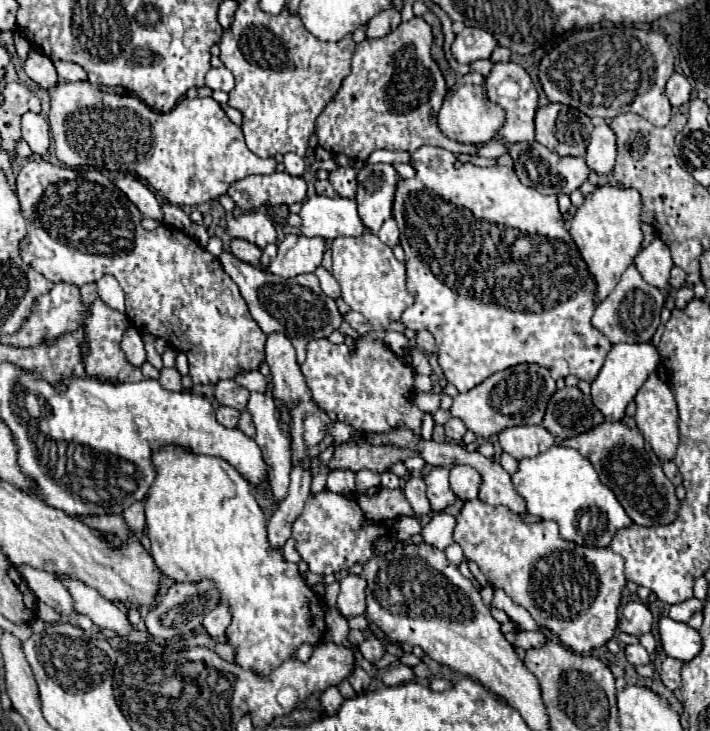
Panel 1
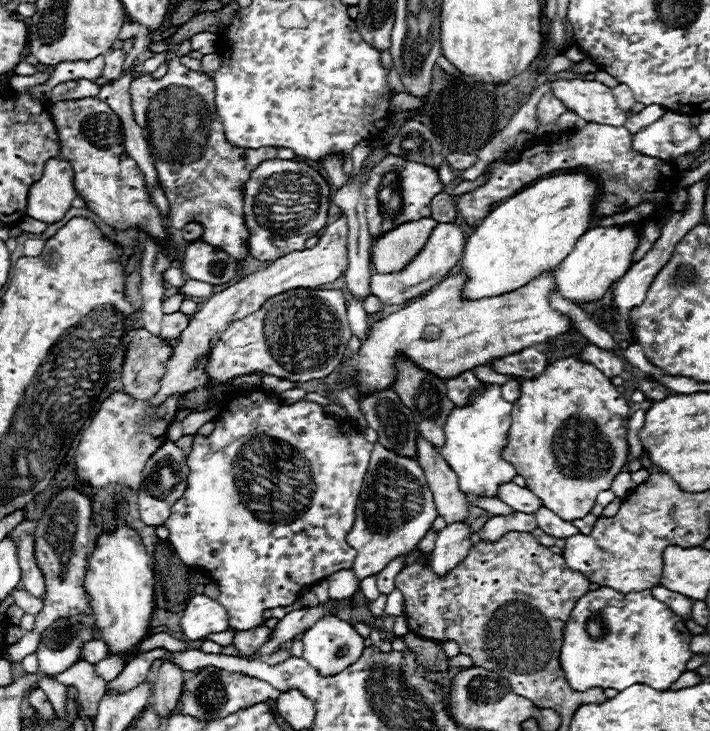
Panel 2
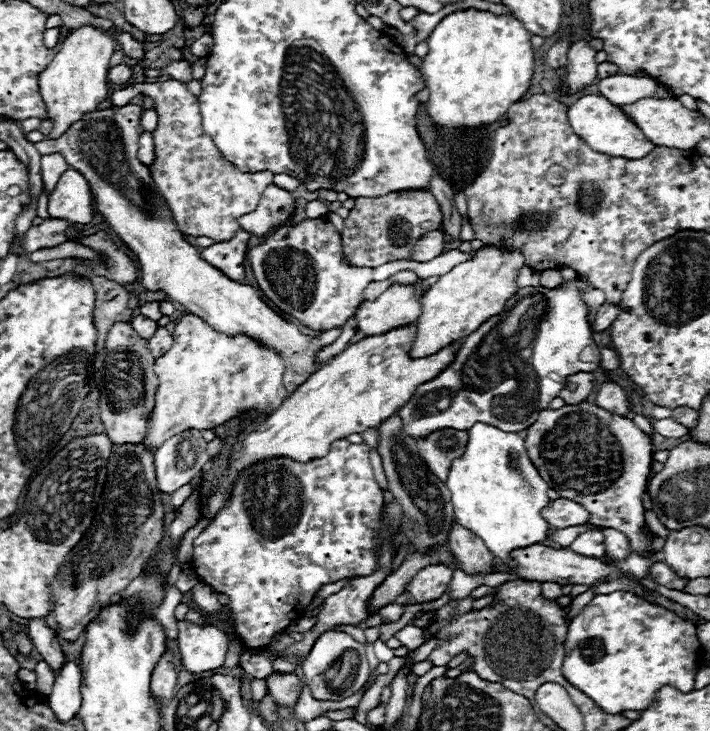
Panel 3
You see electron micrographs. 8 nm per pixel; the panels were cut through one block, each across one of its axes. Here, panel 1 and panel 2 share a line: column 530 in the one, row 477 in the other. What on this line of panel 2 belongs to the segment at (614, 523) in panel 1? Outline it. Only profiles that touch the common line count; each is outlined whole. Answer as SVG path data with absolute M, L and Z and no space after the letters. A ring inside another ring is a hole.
M488 384L486 392L476 396L472 406L466 408L454 408L446 420L444 436L446 444L440 450L446 464L456 472L458 486L464 494L476 494L476 496L498 496L498 486L512 482L516 476L514 466L504 460L502 450L508 444L508 430L512 424L510 418L512 402L506 402L500 394L498 384Z

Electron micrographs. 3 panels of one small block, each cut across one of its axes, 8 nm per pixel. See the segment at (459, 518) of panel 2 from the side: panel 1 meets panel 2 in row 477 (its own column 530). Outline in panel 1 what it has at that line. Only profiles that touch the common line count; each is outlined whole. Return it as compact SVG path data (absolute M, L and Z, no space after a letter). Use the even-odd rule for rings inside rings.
M514 426L498 434L498 442L512 458L522 460L546 452L556 438L544 426Z

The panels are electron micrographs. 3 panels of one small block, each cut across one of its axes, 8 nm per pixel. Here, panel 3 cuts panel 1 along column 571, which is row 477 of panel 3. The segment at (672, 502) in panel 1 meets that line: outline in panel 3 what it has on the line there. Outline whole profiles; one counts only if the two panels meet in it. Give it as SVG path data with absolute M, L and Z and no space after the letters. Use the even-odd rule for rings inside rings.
M442 428L426 438L418 438L416 446L420 456L424 458L426 466L442 480L446 482L452 458L458 458L464 454L468 442L466 430L454 430L454 428Z

